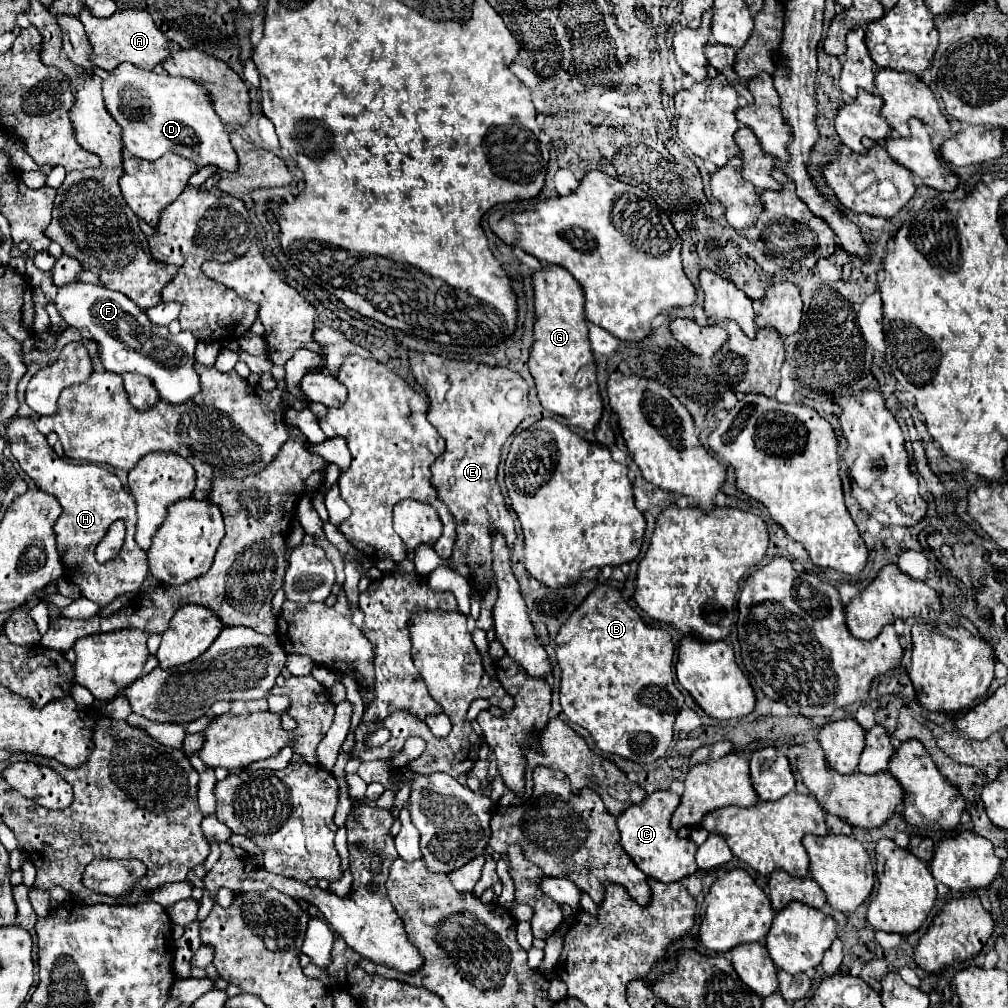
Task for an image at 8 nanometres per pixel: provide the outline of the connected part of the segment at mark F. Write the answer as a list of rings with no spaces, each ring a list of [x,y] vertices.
[[[66,283],[58,291],[56,307],[70,327],[80,329],[82,337],[98,343],[98,351],[106,371],[110,373],[140,373],[154,381],[160,399],[184,403],[200,391],[200,379],[194,371],[196,337],[190,331],[172,335],[166,327],[154,325],[142,309],[138,309],[124,293],[92,283]]]

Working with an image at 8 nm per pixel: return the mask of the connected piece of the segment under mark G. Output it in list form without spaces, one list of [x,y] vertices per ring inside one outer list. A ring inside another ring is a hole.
[[[544,265],[542,271],[534,273],[534,307],[536,307],[536,325],[534,325],[534,345],[530,353],[530,373],[534,377],[538,399],[544,409],[554,415],[568,419],[572,427],[584,431],[594,431],[602,417],[602,397],[596,383],[596,359],[588,339],[588,321],[584,315],[584,295],[582,285],[564,269],[556,265]]]

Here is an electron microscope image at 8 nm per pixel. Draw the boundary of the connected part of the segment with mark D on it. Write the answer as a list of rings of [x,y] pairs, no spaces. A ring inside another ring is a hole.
[[[122,63],[108,73],[104,81],[104,99],[108,113],[122,127],[126,151],[138,159],[156,161],[164,153],[180,153],[198,167],[214,165],[222,171],[236,171],[238,157],[224,129],[224,123],[214,111],[210,93],[186,77],[154,73]]]

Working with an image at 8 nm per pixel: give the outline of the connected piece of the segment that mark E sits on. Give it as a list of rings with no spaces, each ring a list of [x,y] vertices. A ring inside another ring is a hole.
[[[410,353],[410,369],[430,397],[428,421],[446,441],[446,451],[434,461],[430,471],[438,499],[456,519],[456,545],[448,565],[468,579],[472,589],[482,595],[482,611],[476,627],[490,631],[494,625],[492,609],[498,599],[490,553],[492,529],[506,537],[508,547],[514,547],[516,541],[514,521],[504,505],[500,487],[496,485],[496,469],[502,445],[526,417],[528,385],[518,373],[506,367],[448,361],[430,353]]]

